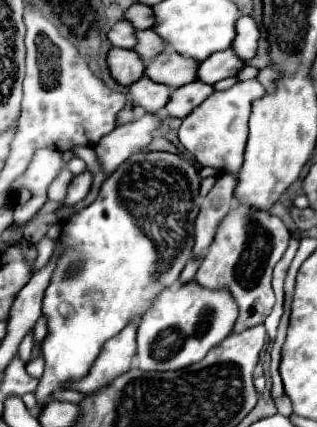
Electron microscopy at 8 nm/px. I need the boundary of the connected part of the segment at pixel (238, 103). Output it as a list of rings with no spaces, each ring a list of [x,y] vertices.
[[[244,80],[224,92],[214,92],[182,120],[182,126],[178,130],[182,146],[202,166],[212,166],[220,172],[236,174],[244,160],[244,146],[248,138],[248,118],[250,118],[252,102],[256,98],[262,98],[264,94],[266,90],[258,80]]]

